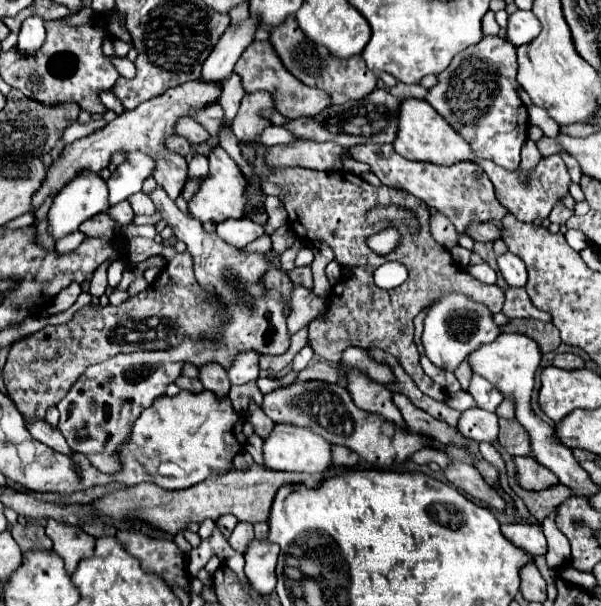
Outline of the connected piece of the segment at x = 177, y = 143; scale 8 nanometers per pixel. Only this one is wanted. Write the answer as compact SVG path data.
M170 137L168 139L168 149L172 149L172 151L176 151L176 153L180 153L180 155L186 155L186 153L190 153L190 141L186 139L186 137Z

